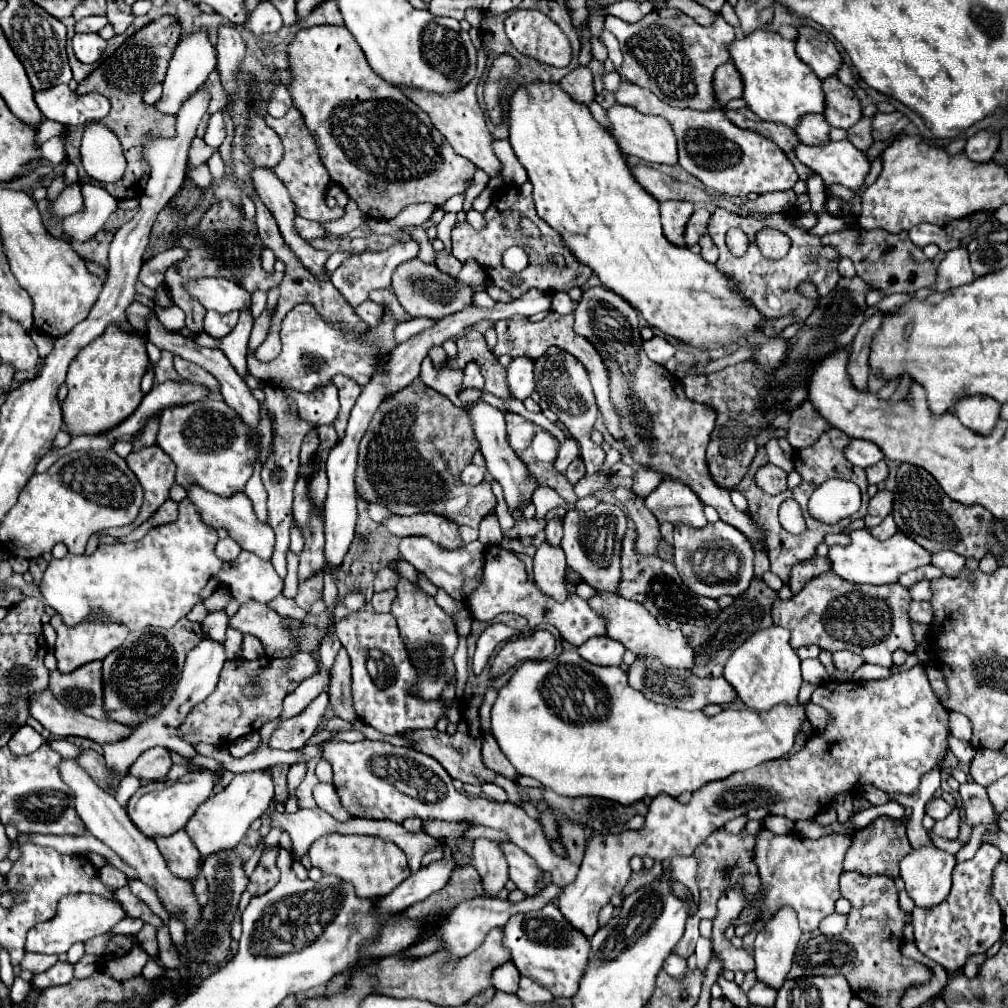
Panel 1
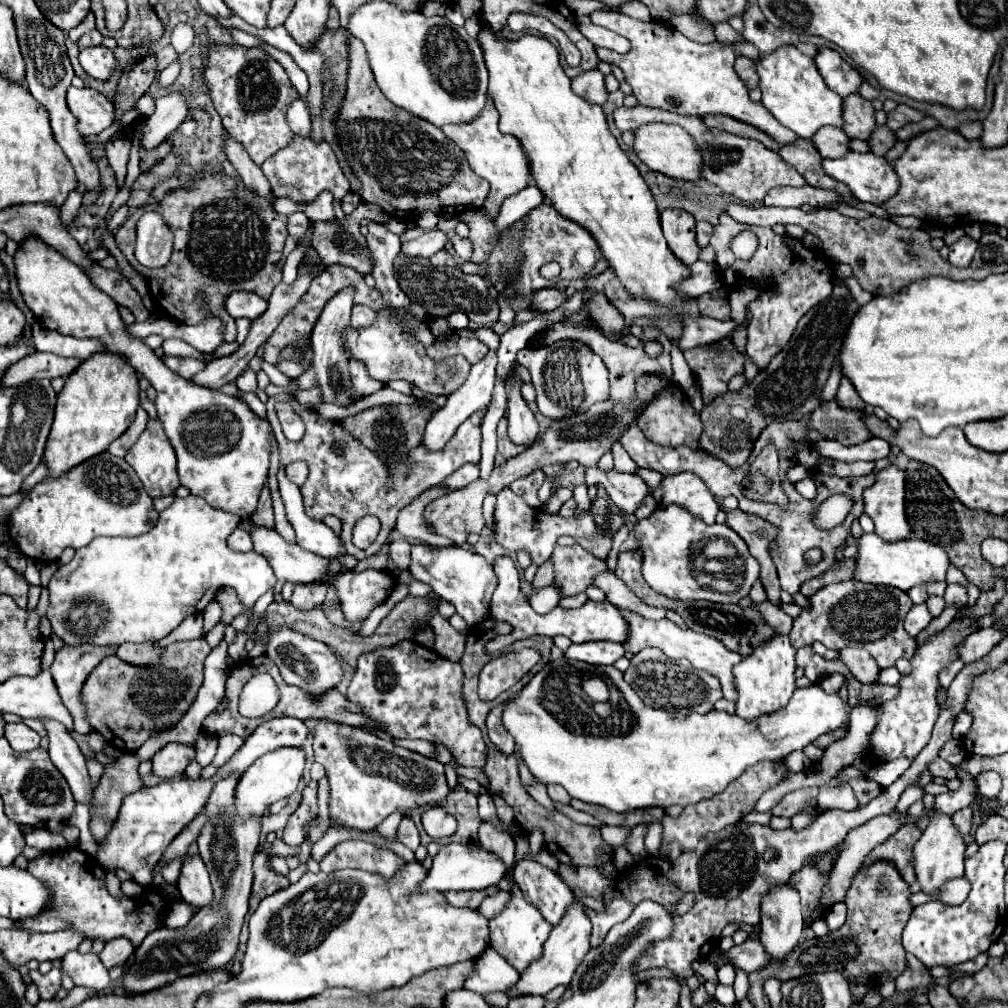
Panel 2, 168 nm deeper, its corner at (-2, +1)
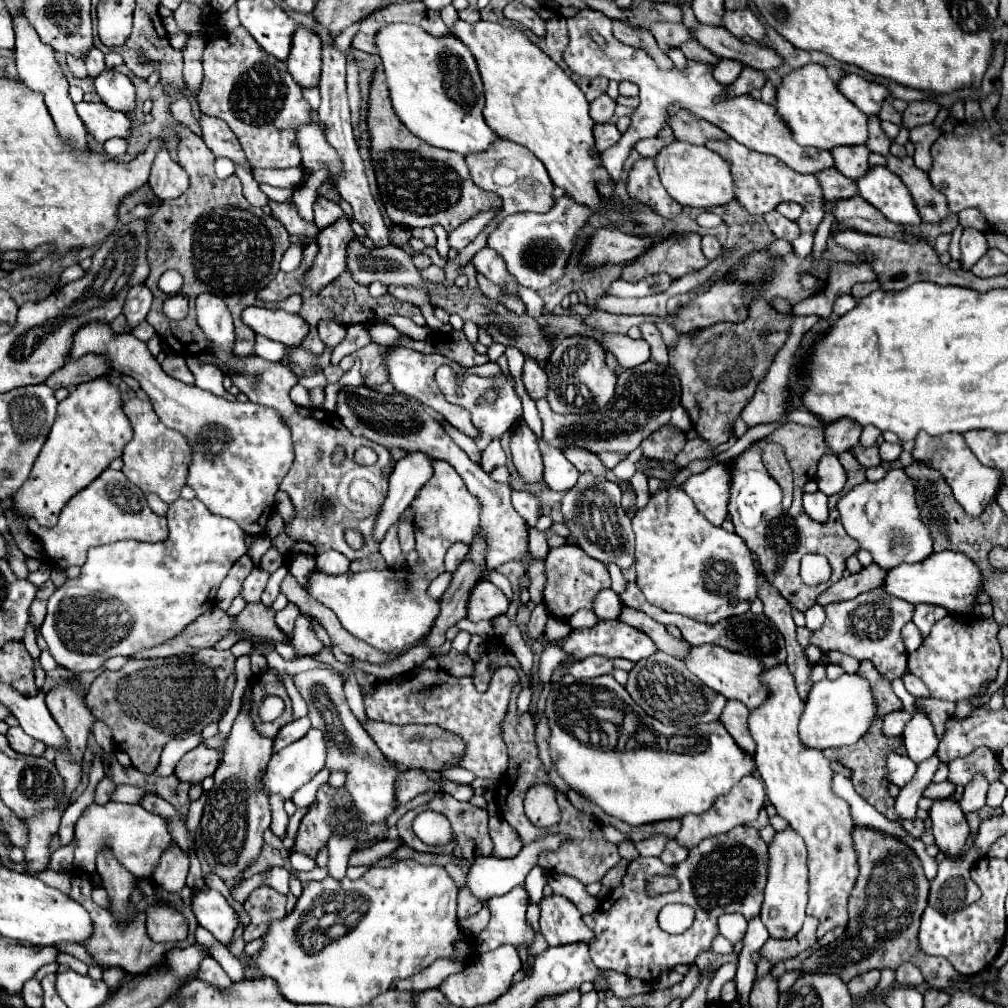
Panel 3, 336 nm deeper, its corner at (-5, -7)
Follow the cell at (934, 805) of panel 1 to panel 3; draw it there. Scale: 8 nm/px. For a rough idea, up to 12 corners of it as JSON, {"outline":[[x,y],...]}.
{"outline":[[974,776],[960,798],[964,814],[986,804],[988,780]]}

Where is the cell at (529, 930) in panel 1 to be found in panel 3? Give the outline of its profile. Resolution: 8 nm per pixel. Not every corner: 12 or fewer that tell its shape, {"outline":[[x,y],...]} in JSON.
{"outline":[[522,886],[490,898],[490,924],[478,950],[502,944],[532,948],[536,930],[526,920]]}

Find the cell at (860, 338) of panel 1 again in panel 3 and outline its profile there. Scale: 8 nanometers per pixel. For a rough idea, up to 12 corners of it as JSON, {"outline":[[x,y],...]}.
{"outline":[[854,420],[826,424],[826,442],[840,454],[860,440]]}

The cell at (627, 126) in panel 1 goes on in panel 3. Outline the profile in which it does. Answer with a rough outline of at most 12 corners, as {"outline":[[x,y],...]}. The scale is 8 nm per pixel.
{"outline":[[676,140],[652,160],[682,206],[734,198],[730,166]]}

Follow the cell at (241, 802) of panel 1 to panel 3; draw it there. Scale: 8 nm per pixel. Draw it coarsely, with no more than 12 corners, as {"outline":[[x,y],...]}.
{"outline":[[322,732],[272,754],[262,792],[290,800],[324,768]]}

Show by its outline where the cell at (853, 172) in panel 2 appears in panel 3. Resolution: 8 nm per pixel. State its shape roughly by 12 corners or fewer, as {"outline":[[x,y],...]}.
{"outline":[[886,166],[856,178],[858,194],[890,222],[920,224],[904,182]]}

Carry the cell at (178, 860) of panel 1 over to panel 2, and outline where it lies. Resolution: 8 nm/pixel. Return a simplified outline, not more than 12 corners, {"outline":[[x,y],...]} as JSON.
{"outline":[[185,856],[177,888],[197,908],[213,900],[199,856]]}

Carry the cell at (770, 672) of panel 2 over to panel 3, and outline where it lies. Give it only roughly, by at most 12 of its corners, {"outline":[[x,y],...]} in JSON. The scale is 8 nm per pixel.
{"outline":[[764,670],[748,716],[766,796],[808,848],[818,938],[848,924],[850,804],[802,746],[792,672]]}

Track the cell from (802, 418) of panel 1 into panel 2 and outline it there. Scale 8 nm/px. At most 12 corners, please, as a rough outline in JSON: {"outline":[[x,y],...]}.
{"outline":[[833,402],[811,412],[809,426],[843,446],[871,438],[861,412]]}

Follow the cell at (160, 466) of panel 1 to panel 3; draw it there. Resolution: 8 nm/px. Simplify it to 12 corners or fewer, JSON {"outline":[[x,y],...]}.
{"outline":[[124,402],[134,438],[126,478],[166,504],[180,498],[190,446],[150,402]]}

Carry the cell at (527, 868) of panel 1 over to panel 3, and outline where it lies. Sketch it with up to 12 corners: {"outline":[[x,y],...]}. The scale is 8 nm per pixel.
{"outline":[[566,896],[540,900],[540,932],[550,946],[590,942],[592,930]]}

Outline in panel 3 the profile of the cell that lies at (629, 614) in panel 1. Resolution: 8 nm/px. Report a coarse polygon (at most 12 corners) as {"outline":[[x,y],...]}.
{"outline":[[716,644],[688,648],[684,666],[750,710],[766,698],[754,656]]}

